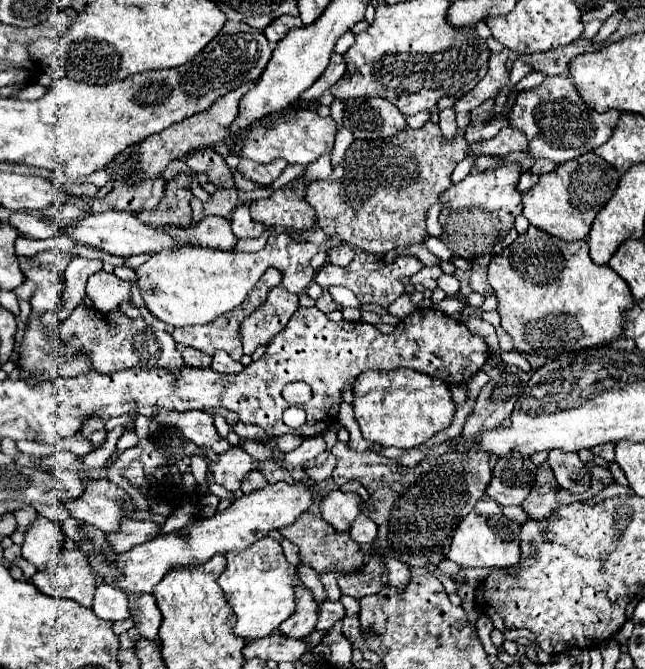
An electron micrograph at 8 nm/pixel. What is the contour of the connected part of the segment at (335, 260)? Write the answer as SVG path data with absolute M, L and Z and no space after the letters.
M342 245L340 249L328 251L330 263L332 263L332 265L340 265L340 267L346 267L346 265L354 259L354 255L356 255L356 251L350 249L350 247L346 247L346 245Z

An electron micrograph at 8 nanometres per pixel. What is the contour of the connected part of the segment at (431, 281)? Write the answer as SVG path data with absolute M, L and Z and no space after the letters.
M434 265L434 267L424 267L422 271L418 271L416 275L410 277L410 283L412 283L412 285L420 283L420 285L424 285L426 289L434 291L434 289L436 289L436 279L440 277L440 273L442 273L442 269L440 269L438 265Z

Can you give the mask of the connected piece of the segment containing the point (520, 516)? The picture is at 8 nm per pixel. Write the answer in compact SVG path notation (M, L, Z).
M502 507L502 513L504 513L508 519L512 519L512 521L516 521L516 523L520 523L520 525L528 519L528 515L522 511L522 507Z

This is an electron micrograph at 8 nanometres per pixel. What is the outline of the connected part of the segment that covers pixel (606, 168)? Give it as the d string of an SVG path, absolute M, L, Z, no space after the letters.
M586 153L574 161L558 165L554 171L546 175L540 175L538 183L522 195L522 205L524 205L522 215L530 221L530 225L548 231L558 239L564 241L584 239L598 211L614 195L618 181L620 175L610 163L606 163L594 153Z

